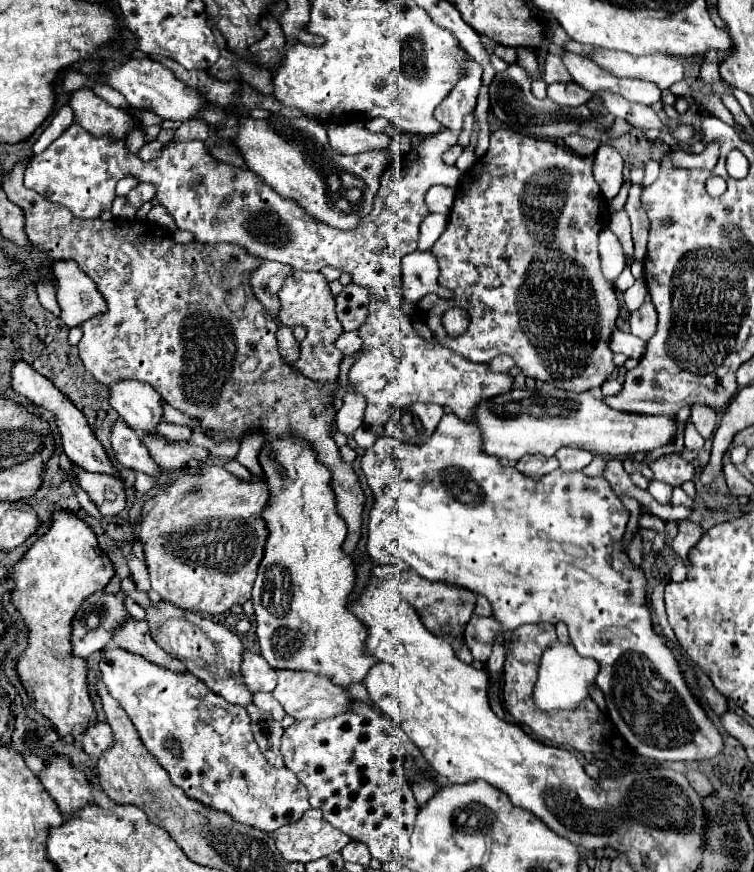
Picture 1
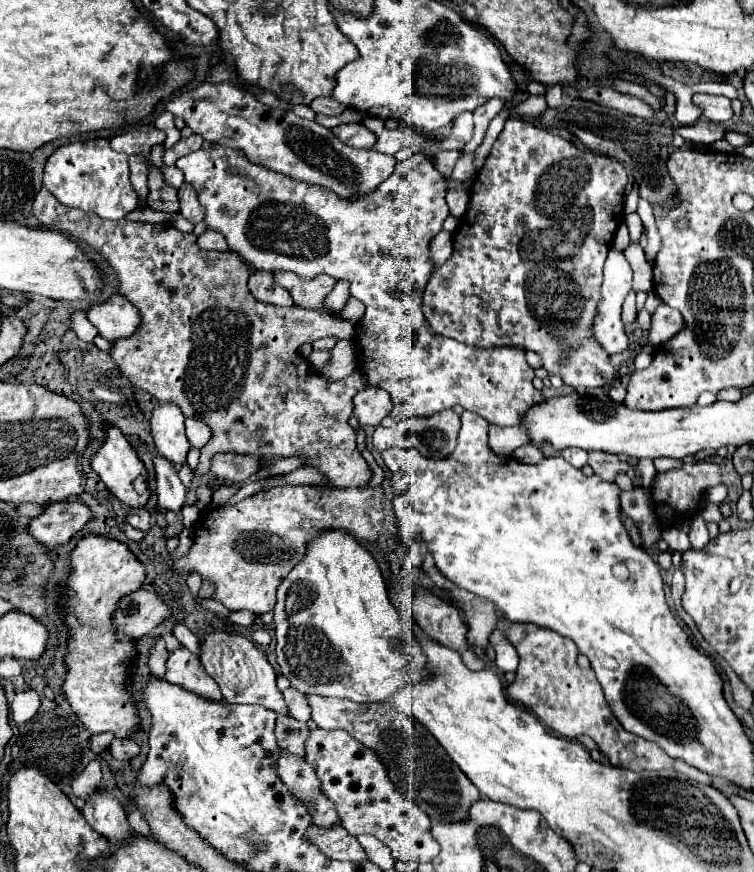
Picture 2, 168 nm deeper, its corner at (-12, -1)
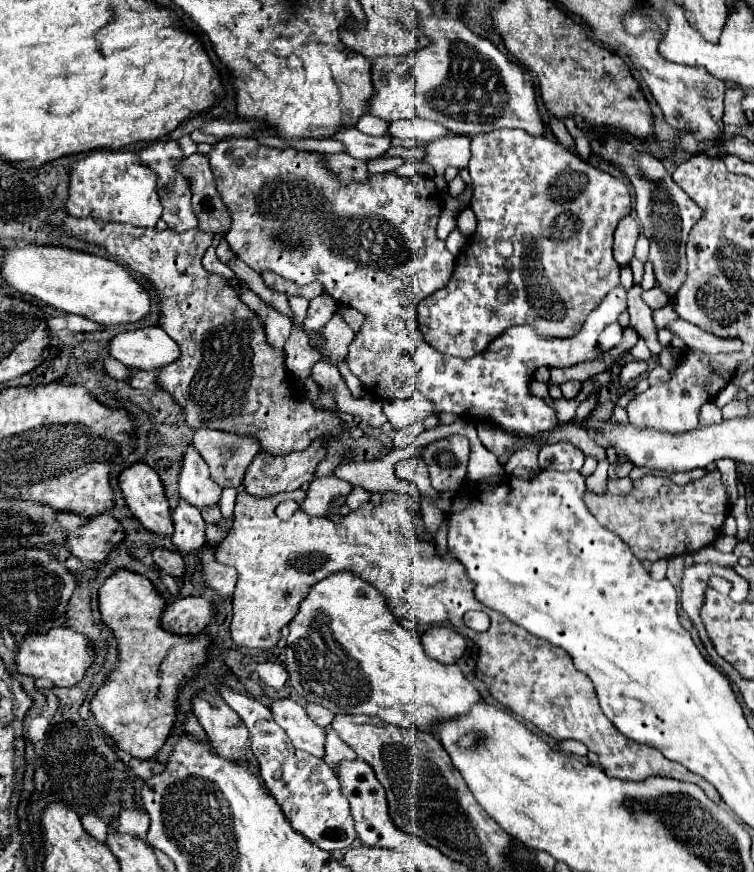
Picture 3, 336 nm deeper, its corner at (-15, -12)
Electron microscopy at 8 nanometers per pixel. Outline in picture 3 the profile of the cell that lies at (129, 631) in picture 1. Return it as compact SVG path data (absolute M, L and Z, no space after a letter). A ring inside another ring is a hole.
M200 693L200 697L192 701L192 711L204 727L216 755L234 763L244 763L248 759L250 733L230 705L208 693Z

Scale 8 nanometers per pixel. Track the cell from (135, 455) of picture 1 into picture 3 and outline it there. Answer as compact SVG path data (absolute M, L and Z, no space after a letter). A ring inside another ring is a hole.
M186 501L174 509L174 535L172 543L180 555L196 553L202 545L206 545L206 523L198 509L192 509Z

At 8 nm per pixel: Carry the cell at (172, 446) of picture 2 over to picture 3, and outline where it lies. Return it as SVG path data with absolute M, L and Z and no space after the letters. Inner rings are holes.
M188 447L182 459L182 471L180 471L180 495L184 501L198 509L206 507L218 507L222 487L214 483L210 477L206 461L200 457L200 453L194 447Z

